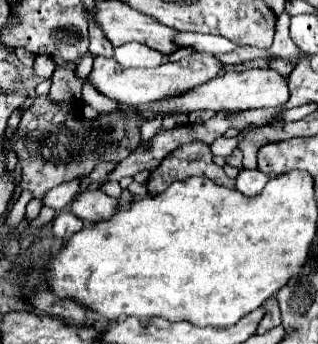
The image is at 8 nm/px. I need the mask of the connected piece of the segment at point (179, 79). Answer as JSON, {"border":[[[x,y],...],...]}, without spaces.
{"border":[[[193,53],[175,63],[165,61],[155,69],[127,69],[119,65],[115,59],[95,57],[89,81],[95,85],[95,89],[99,89],[103,95],[107,95],[109,99],[121,105],[145,107],[145,103],[155,103],[157,99],[169,99],[169,95],[181,95],[181,91],[191,91],[193,87],[199,87],[201,83],[207,83],[209,79],[223,75],[221,67],[223,63],[215,55],[207,53]]]}

